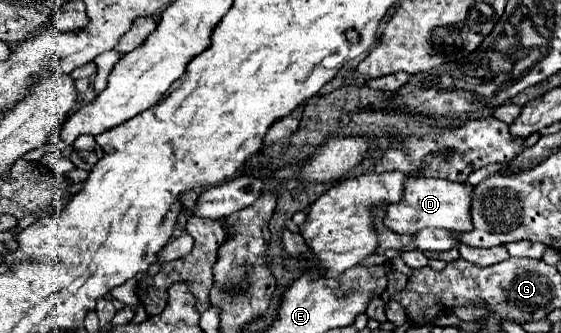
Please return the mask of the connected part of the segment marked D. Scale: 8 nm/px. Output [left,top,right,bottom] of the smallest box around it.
[386,177,474,233]

